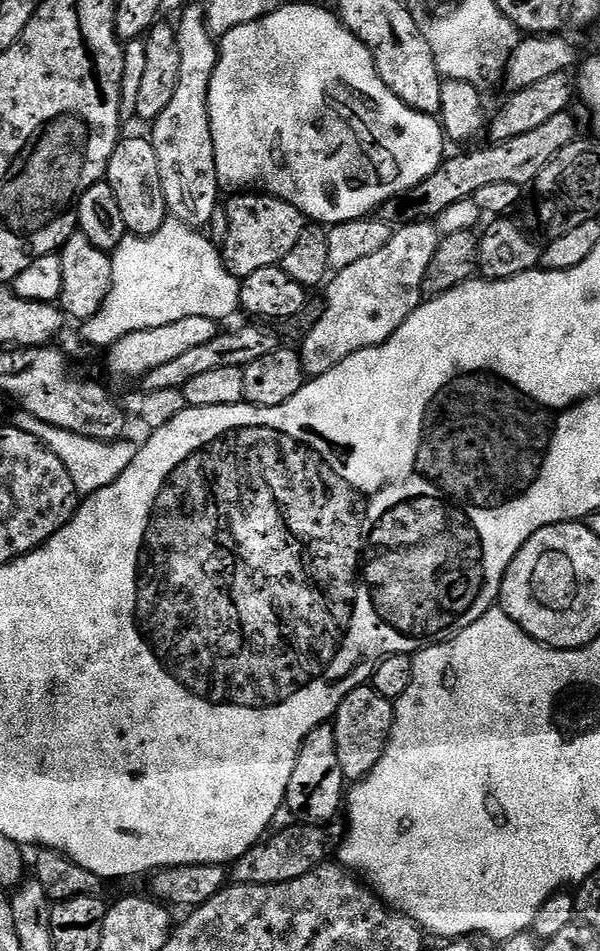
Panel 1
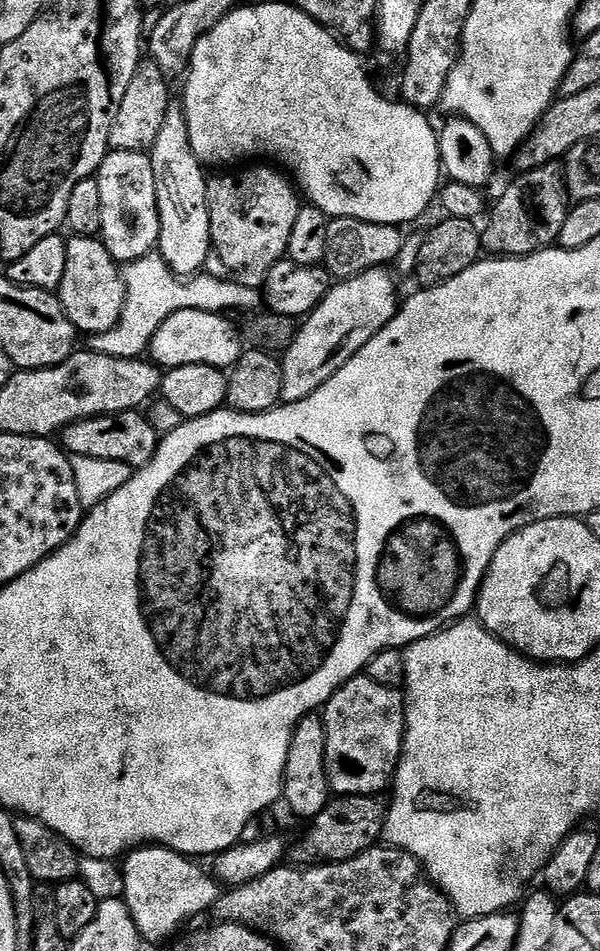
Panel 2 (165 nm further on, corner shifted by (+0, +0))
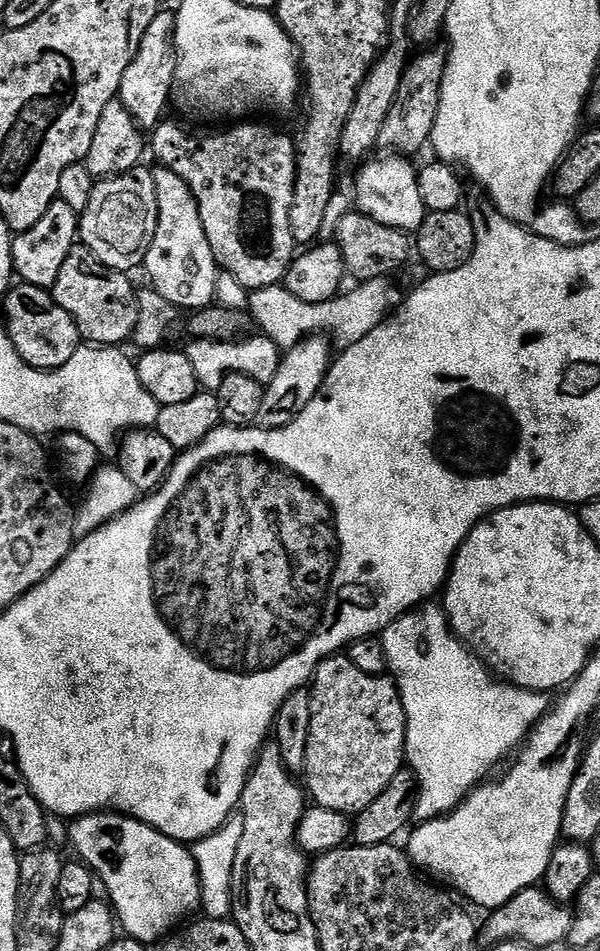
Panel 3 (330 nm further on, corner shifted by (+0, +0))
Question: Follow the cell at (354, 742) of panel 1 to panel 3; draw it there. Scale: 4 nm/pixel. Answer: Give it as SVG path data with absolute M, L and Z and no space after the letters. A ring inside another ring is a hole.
M337 654L328 657L327 660L316 667L316 675L310 685L310 695L312 698L312 718L310 720L310 742L306 750L306 762L304 763L303 779L308 779L306 783L306 792L309 797L312 796L317 805L321 808L329 808L330 810L338 810L345 814L358 814L366 806L370 806L370 802L374 802L378 798L378 794L382 794L382 790L386 790L386 786L390 786L390 782L405 767L406 757L404 755L404 743L406 742L406 714L402 706L402 698L400 692L396 689L396 682L391 675L371 676L370 674L362 674L362 670L358 670L358 666L354 666L354 662L350 662L347 655Z

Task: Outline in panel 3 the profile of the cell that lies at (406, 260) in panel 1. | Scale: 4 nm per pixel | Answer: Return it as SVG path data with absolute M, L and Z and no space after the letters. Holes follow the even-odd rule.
M323 335L309 336L298 346L287 349L280 357L280 365L264 390L262 410L258 410L256 424L261 428L285 428L320 392L328 369L334 359L333 345Z

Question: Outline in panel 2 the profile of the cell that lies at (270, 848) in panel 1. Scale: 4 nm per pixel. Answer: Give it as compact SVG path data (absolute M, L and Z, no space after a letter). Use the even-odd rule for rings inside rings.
M383 795L379 796L342 796L328 801L328 807L323 808L311 821L312 829L297 842L291 845L290 860L296 866L315 866L318 864L337 864L350 858L358 858L367 848L375 848L381 843L388 817L389 801Z

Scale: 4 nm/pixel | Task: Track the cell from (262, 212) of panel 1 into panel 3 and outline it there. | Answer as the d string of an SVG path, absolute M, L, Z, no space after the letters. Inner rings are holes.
M168 118L151 133L150 152L160 159L159 167L174 170L190 186L217 265L234 274L244 288L255 290L281 283L298 255L294 230L290 230L296 145L291 135L248 123L252 122L236 122L225 132L199 136Z

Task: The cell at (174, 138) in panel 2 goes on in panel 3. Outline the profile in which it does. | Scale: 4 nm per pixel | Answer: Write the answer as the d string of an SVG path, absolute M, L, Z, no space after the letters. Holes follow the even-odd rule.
M157 167L152 177L154 190L158 190L158 230L154 234L154 242L148 248L143 271L148 271L152 279L151 287L176 309L206 308L216 299L216 283L221 269L214 258L210 238L206 238L198 202L190 186L186 186L186 182L182 182L174 170Z

